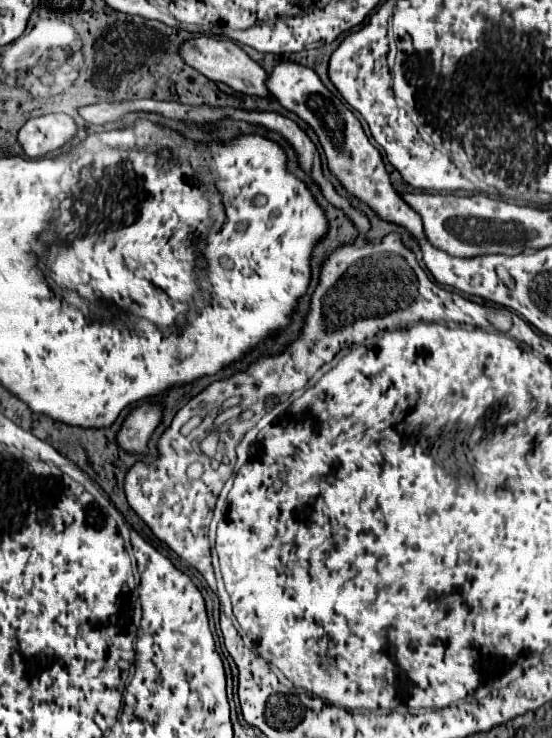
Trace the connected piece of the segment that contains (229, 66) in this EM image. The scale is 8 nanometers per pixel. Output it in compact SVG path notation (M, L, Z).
M199 35L195 39L187 39L185 43L181 43L179 55L189 67L197 69L211 81L221 81L221 83L225 83L237 91L243 91L247 95L259 95L259 97L269 95L269 91L265 87L267 73L253 59L249 59L247 53L243 49L239 49L233 41L221 41L221 39L213 39L207 35Z

